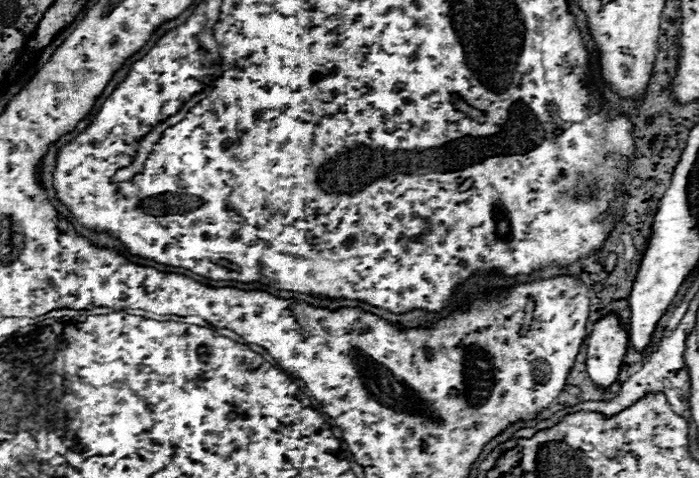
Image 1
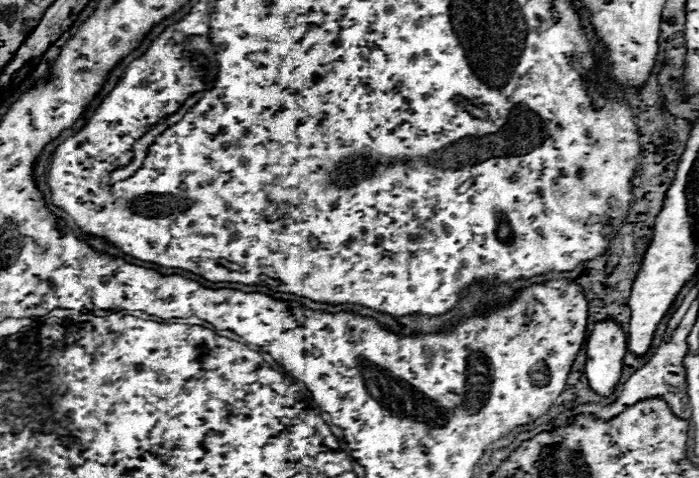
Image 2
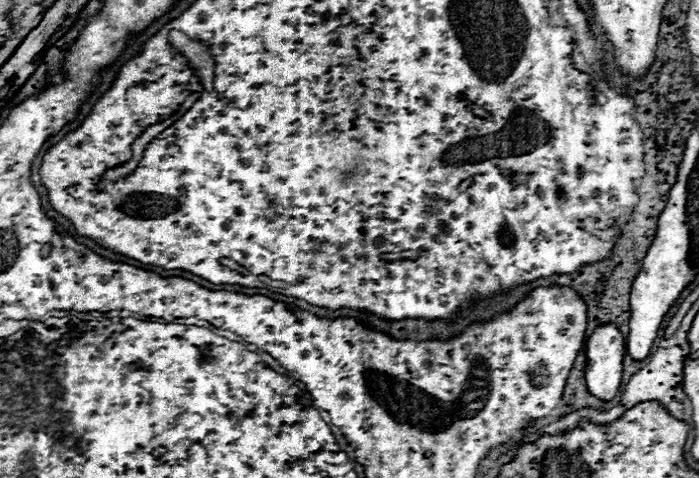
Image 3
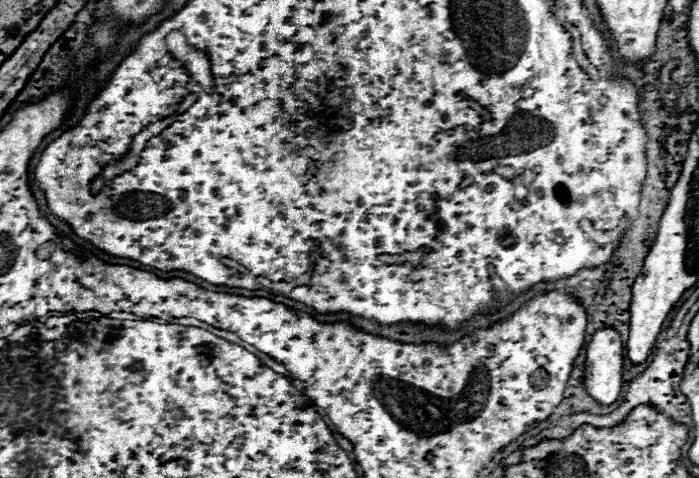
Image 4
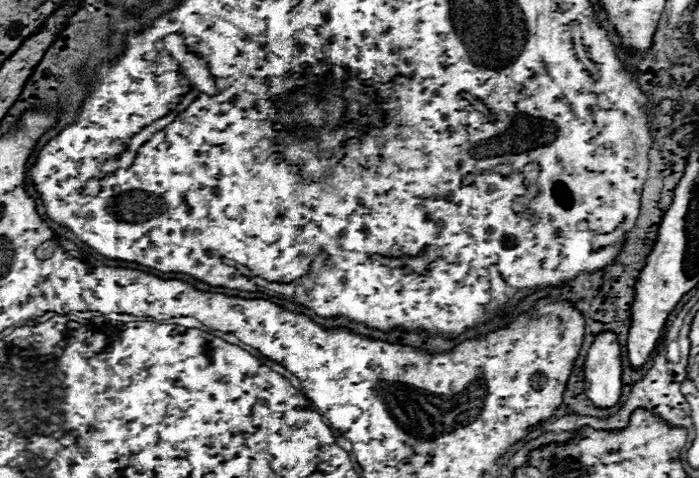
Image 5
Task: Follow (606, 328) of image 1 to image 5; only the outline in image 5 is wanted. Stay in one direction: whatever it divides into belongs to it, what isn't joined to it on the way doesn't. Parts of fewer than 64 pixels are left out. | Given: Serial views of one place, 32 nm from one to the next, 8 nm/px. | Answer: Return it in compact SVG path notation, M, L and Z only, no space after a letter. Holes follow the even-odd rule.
M604 332L596 336L594 344L588 350L588 358L584 364L584 394L592 402L594 408L612 408L618 404L622 396L622 360L620 360L620 344L618 336L612 332Z

